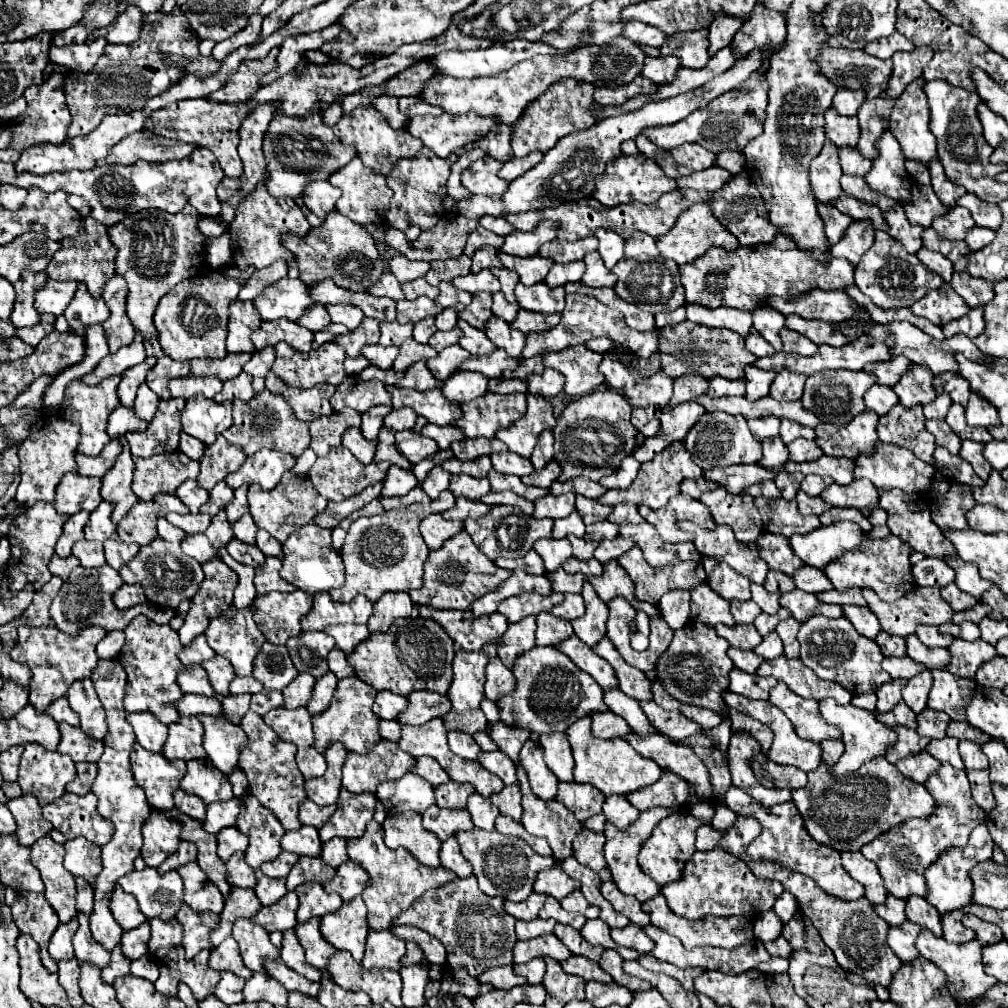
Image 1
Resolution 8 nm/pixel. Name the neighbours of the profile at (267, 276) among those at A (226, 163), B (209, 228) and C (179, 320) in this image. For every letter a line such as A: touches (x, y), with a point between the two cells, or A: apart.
A: apart
B: apart
C: touches (244, 283)

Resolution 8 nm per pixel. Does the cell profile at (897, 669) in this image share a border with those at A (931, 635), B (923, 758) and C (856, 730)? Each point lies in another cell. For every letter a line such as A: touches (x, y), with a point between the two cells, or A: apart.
A: apart
B: apart
C: apart

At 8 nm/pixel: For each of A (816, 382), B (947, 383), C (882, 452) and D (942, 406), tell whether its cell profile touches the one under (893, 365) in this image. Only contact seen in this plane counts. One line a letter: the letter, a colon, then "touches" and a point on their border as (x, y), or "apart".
A: touches (871, 373)
B: apart
C: apart
D: apart

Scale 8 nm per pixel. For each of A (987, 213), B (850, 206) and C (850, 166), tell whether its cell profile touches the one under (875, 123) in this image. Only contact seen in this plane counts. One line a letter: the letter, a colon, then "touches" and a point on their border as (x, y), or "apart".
A: apart
B: apart
C: touches (863, 155)

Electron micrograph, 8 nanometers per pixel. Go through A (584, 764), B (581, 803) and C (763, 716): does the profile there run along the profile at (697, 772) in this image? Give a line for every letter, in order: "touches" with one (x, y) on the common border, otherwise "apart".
A: touches (643, 755)
B: apart
C: apart

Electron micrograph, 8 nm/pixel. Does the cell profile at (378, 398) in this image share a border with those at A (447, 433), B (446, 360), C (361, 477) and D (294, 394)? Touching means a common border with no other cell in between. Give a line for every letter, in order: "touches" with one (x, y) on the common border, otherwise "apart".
A: apart
B: apart
C: apart
D: touches (330, 399)

